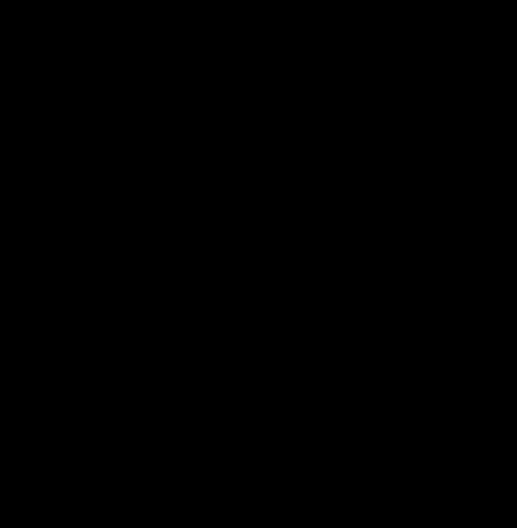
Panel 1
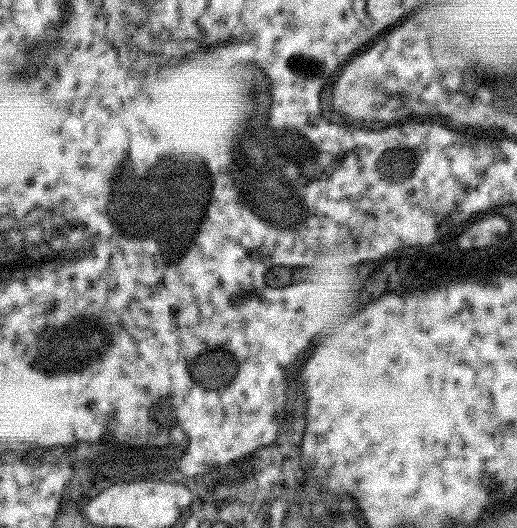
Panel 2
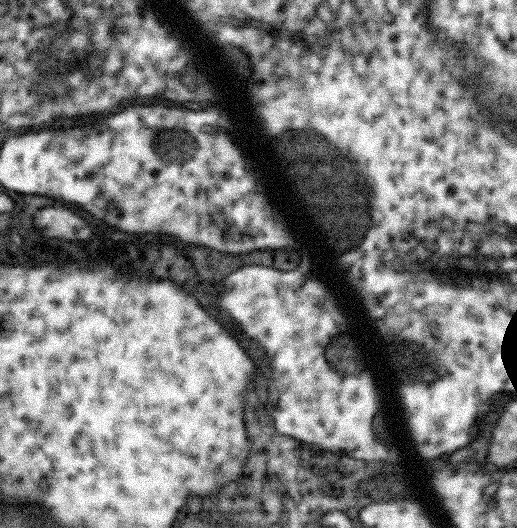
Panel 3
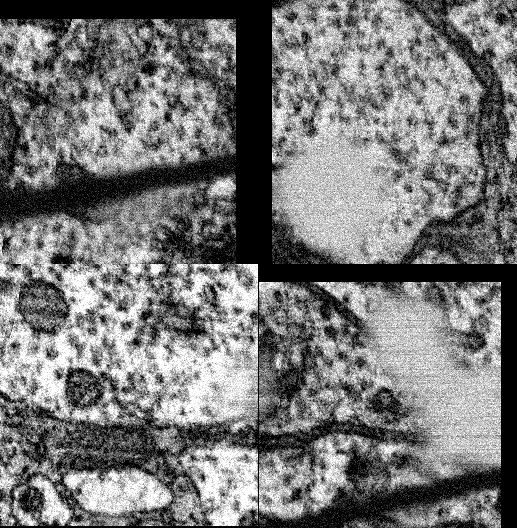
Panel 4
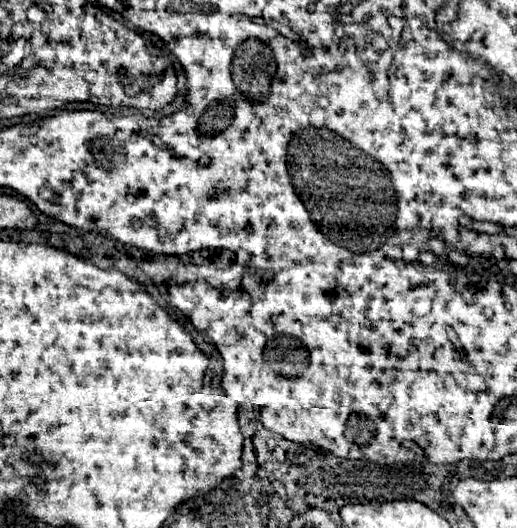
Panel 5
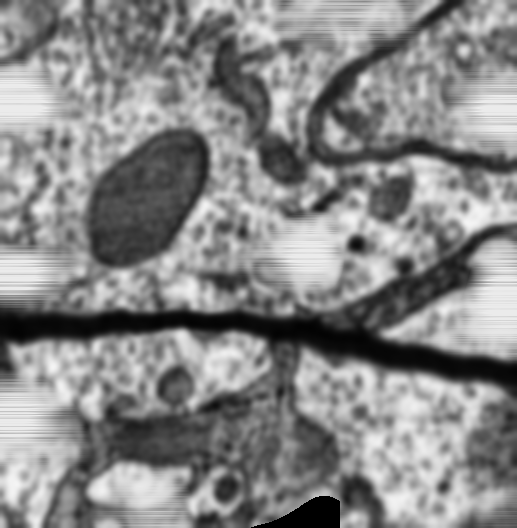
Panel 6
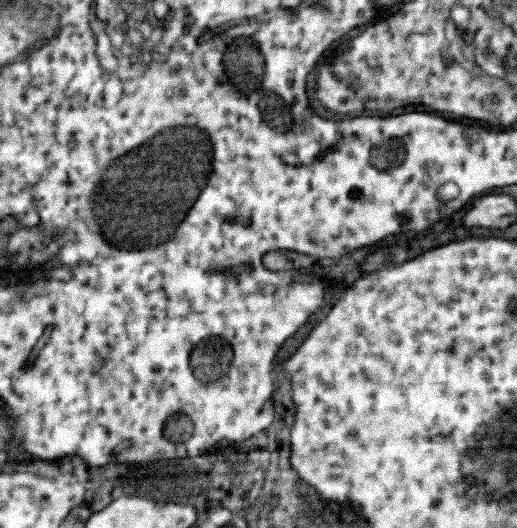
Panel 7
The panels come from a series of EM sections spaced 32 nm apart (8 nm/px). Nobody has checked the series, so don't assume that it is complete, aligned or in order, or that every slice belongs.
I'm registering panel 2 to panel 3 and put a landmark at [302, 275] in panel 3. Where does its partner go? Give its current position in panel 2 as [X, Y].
[261, 292]

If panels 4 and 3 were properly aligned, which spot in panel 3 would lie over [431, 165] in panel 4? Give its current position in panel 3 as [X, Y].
[191, 444]

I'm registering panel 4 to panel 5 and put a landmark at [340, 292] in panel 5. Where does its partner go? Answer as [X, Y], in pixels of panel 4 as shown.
[74, 261]

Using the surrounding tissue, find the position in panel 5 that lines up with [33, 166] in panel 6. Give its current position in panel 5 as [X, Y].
[457, 152]

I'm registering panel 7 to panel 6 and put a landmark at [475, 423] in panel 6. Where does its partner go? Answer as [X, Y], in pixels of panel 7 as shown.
[467, 441]

